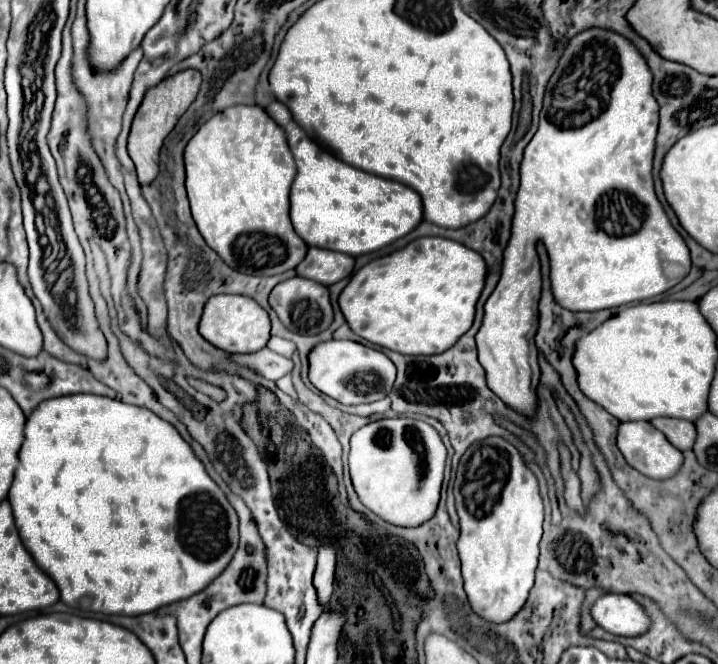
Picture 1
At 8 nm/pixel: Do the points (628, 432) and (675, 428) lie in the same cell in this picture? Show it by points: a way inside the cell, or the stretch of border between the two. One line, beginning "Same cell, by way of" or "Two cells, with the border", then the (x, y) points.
Two cells, with the border (650, 422), (658, 431), (661, 431), (666, 436), (666, 439), (676, 449), (683, 452)

